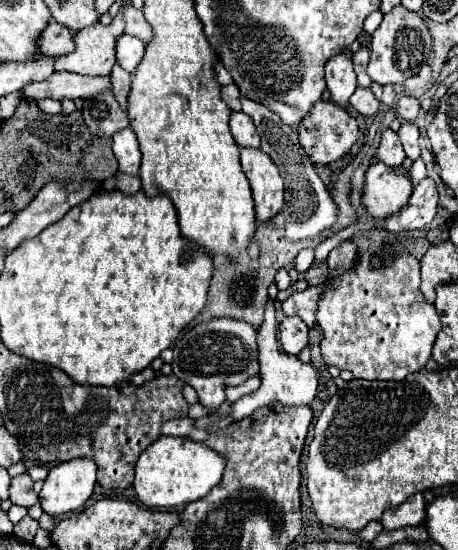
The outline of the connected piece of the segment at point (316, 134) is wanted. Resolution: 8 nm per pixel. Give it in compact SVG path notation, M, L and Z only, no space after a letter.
M319 101L309 117L305 117L301 121L301 125L297 127L299 133L299 141L305 147L305 153L309 155L309 159L315 165L329 165L333 161L339 161L343 155L347 155L351 151L351 147L357 143L357 121L353 115L349 115L349 111L345 107L337 107L337 103L333 101Z

